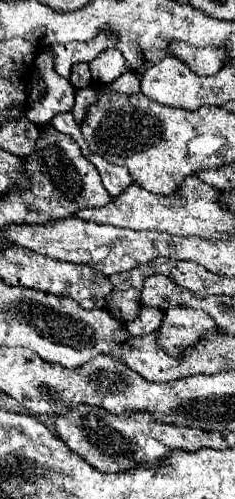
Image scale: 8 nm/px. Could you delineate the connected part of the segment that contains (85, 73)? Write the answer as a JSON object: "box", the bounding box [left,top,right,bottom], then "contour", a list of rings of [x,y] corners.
{"box":[71,63,91,89],"contour":[[[87,63],[73,65],[73,77],[71,77],[71,83],[73,83],[75,89],[89,87],[89,83],[91,83],[91,75],[89,75],[89,67],[87,67]]]}

